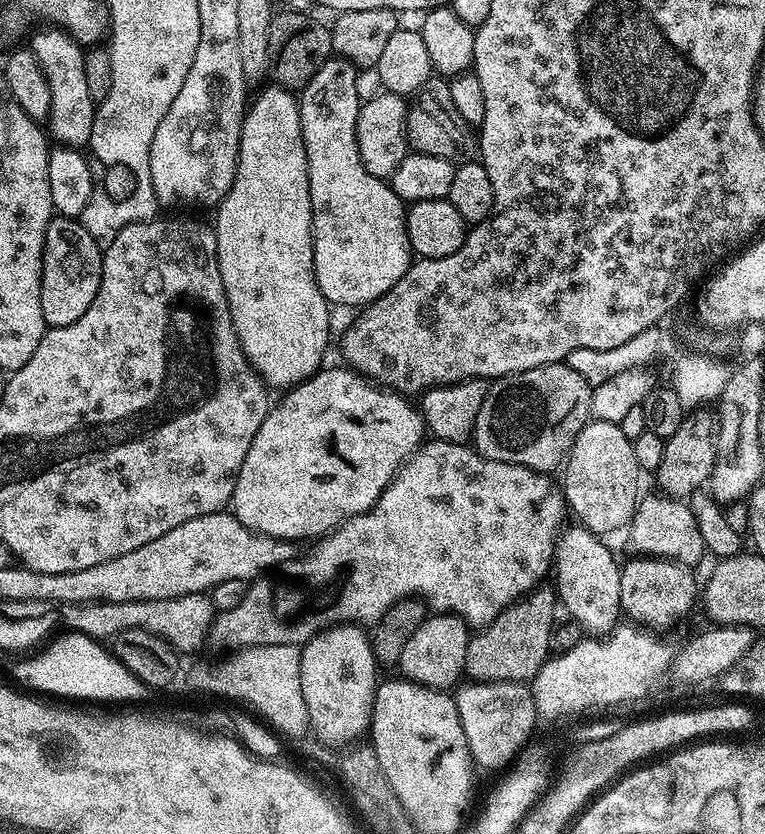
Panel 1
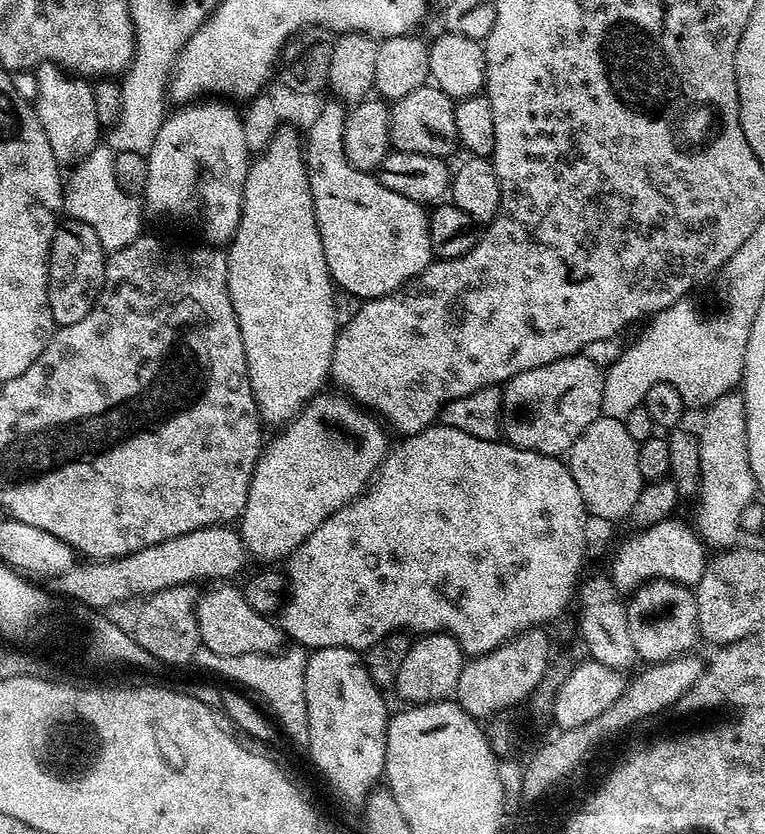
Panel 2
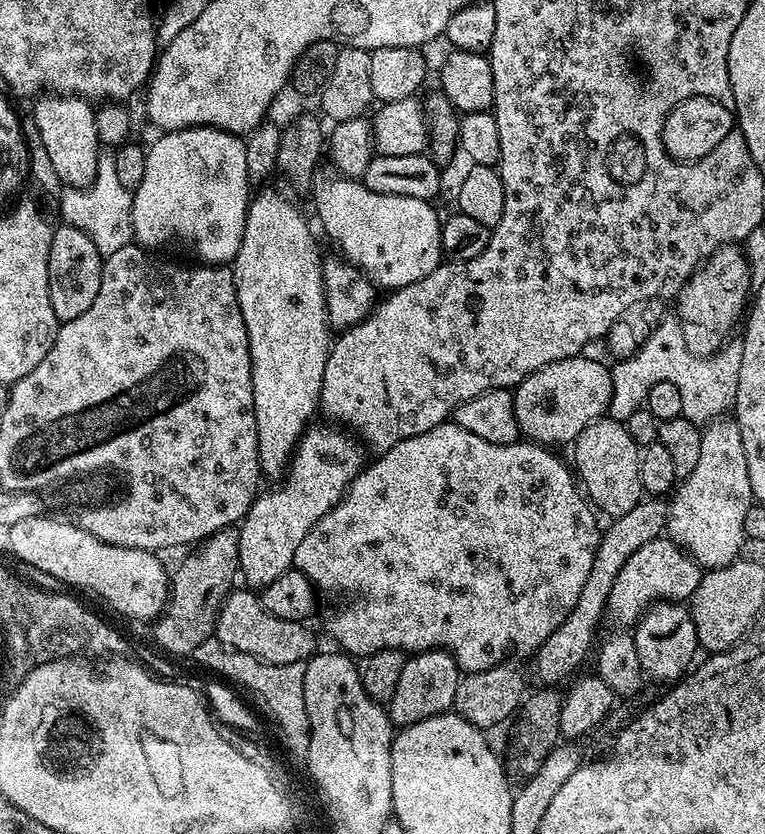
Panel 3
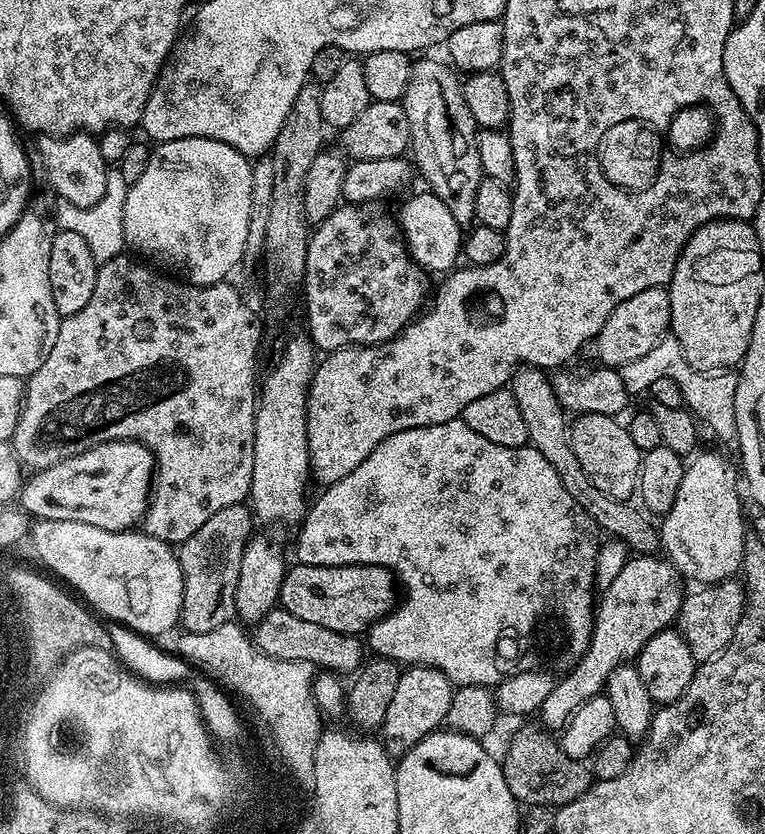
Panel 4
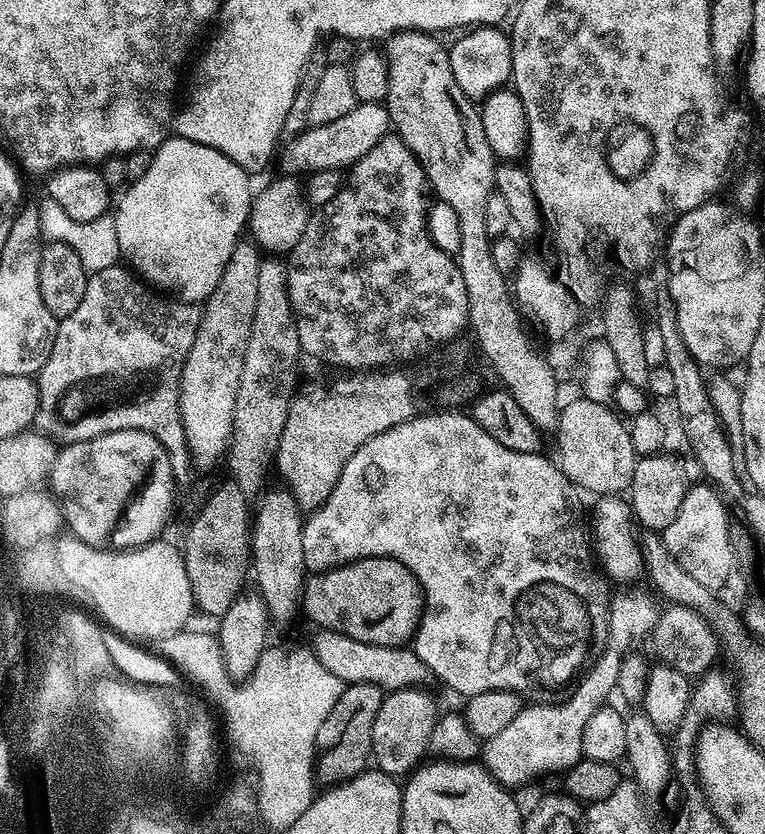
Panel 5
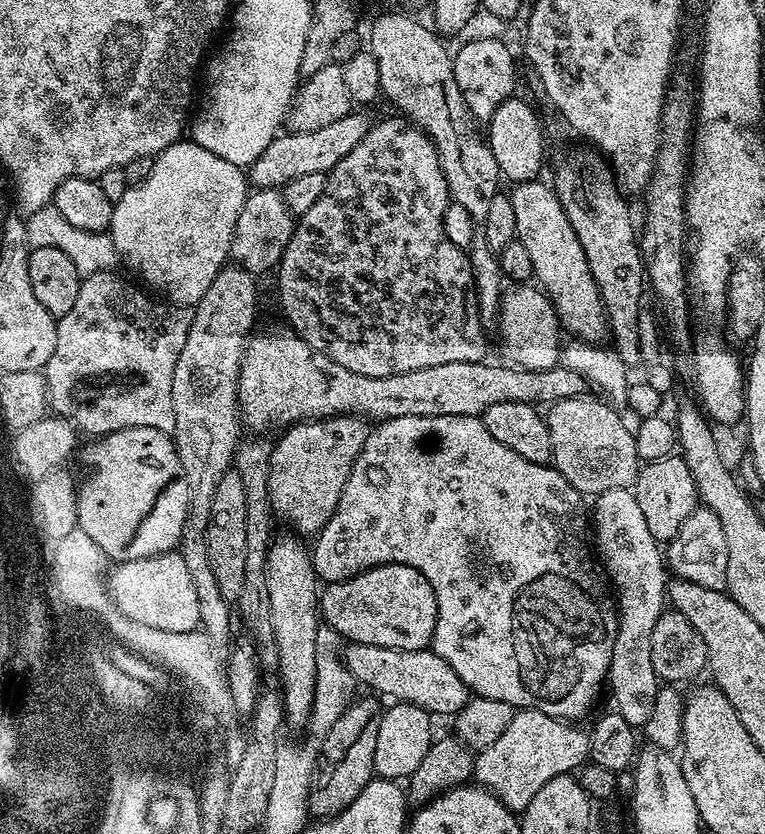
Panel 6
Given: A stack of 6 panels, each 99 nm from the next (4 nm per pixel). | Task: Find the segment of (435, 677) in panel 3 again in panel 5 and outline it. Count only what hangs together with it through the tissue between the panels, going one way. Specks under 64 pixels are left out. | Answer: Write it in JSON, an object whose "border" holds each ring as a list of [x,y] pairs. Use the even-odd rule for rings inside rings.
{"border":[[[420,686],[400,688],[387,693],[382,706],[378,706],[378,718],[374,718],[372,760],[375,767],[387,776],[407,777],[429,755],[430,733],[434,731],[438,709],[435,698],[424,690]]]}

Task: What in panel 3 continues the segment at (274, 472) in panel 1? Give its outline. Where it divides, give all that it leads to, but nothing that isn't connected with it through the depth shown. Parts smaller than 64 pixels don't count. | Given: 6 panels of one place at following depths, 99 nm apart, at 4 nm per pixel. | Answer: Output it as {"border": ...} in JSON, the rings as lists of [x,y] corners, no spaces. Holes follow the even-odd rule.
{"border":[[[309,427],[308,431],[300,437],[300,443],[297,444],[296,450],[292,454],[292,463],[288,465],[287,472],[277,483],[281,484],[277,488],[270,489],[269,492],[261,491],[252,501],[250,510],[238,525],[240,533],[238,538],[238,558],[240,559],[238,572],[242,580],[248,583],[245,585],[249,589],[265,588],[267,584],[274,582],[274,578],[278,578],[283,572],[287,572],[289,568],[293,567],[294,550],[298,550],[302,538],[306,538],[306,534],[310,534],[312,527],[344,497],[348,487],[352,485],[352,480],[366,467],[365,449],[362,447],[361,441],[355,435],[349,434],[339,427],[328,427],[332,428]]]}

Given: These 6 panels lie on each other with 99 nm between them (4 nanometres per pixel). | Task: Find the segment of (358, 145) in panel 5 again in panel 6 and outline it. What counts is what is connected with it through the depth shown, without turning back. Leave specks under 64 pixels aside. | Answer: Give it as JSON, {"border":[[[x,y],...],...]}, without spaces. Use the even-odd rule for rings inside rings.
{"border":[[[353,110],[347,116],[338,118],[330,126],[322,126],[322,130],[310,130],[309,132],[285,131],[278,134],[262,150],[253,164],[247,169],[246,176],[253,189],[274,188],[283,189],[284,185],[294,182],[294,178],[299,178],[306,174],[327,174],[332,171],[362,138],[366,138],[370,127],[370,120],[363,116],[363,111]]]}

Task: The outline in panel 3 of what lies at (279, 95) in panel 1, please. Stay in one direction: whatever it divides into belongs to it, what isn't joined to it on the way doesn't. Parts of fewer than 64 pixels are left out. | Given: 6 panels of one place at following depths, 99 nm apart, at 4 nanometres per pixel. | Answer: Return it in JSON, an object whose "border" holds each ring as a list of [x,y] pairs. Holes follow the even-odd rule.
{"border":[[[267,188],[260,190],[265,192],[257,196],[255,193],[248,201],[242,246],[238,246],[238,254],[230,261],[230,267],[250,346],[260,471],[265,477],[280,478],[292,463],[292,454],[300,437],[310,427],[308,419],[320,408],[322,374],[326,374],[330,347],[330,325],[324,297],[324,261],[322,251],[316,245],[316,236],[303,210],[286,193]]]}

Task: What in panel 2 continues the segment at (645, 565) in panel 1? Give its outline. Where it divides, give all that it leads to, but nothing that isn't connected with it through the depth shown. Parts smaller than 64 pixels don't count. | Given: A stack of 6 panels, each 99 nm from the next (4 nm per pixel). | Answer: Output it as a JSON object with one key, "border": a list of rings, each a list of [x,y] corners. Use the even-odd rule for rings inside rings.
{"border":[[[651,580],[637,588],[627,597],[628,621],[630,622],[630,639],[634,642],[634,650],[641,661],[648,664],[661,664],[672,660],[675,656],[691,653],[698,641],[698,614],[696,613],[696,594],[687,584],[679,584],[673,580]]]}

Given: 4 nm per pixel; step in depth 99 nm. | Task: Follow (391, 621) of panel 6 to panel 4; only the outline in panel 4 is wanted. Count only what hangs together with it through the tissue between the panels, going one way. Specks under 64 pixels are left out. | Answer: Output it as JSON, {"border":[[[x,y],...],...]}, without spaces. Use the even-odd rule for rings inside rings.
{"border":[[[296,562],[293,565],[282,578],[279,607],[294,614],[294,618],[326,626],[326,630],[356,636],[378,623],[398,603],[398,581],[389,568],[365,564],[310,566]]]}

